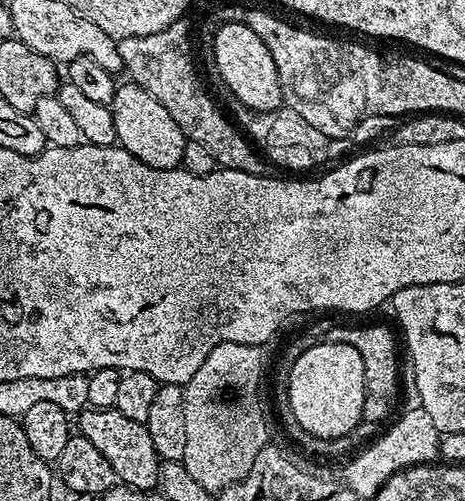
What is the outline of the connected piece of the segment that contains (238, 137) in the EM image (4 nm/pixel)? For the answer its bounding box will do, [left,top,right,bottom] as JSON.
[118,20,268,176]

